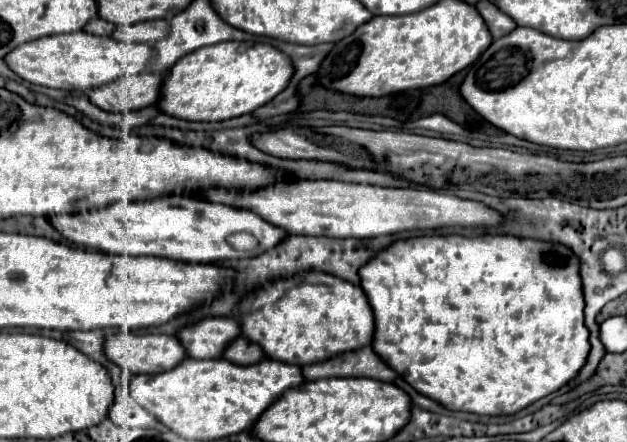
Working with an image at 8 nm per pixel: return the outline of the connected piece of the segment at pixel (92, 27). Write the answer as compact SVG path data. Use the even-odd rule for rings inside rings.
M95 17L95 19L91 19L91 21L85 25L85 31L87 31L87 33L95 33L95 35L113 35L115 27L117 27L117 25L109 23L109 21L103 21L101 17Z

